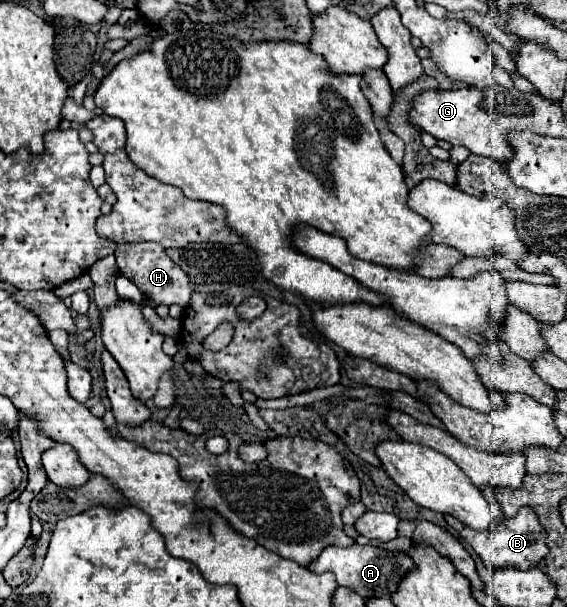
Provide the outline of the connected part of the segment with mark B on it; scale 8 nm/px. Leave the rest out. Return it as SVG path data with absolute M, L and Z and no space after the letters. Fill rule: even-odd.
M522 507L520 515L516 515L512 519L504 519L500 525L492 527L490 531L472 531L470 527L460 523L452 515L446 515L446 523L450 527L454 527L460 533L460 537L484 559L484 563L490 571L498 571L504 567L526 571L530 567L536 567L548 555L546 529L540 525L536 513L530 507Z

